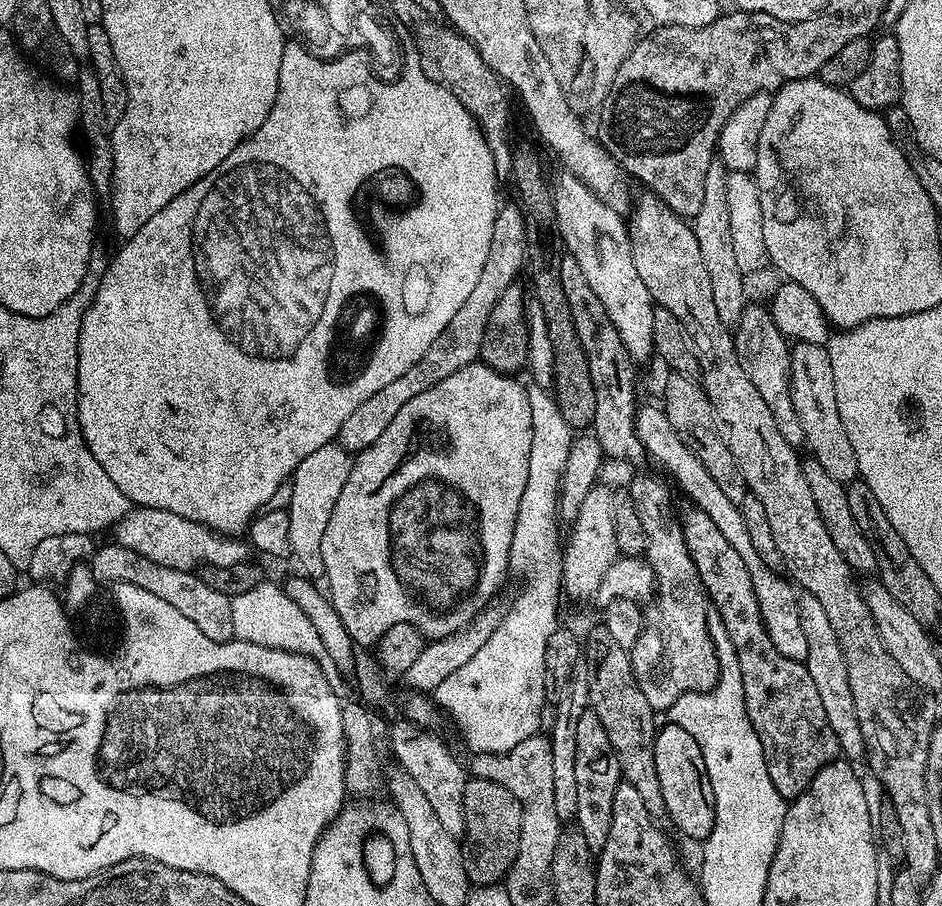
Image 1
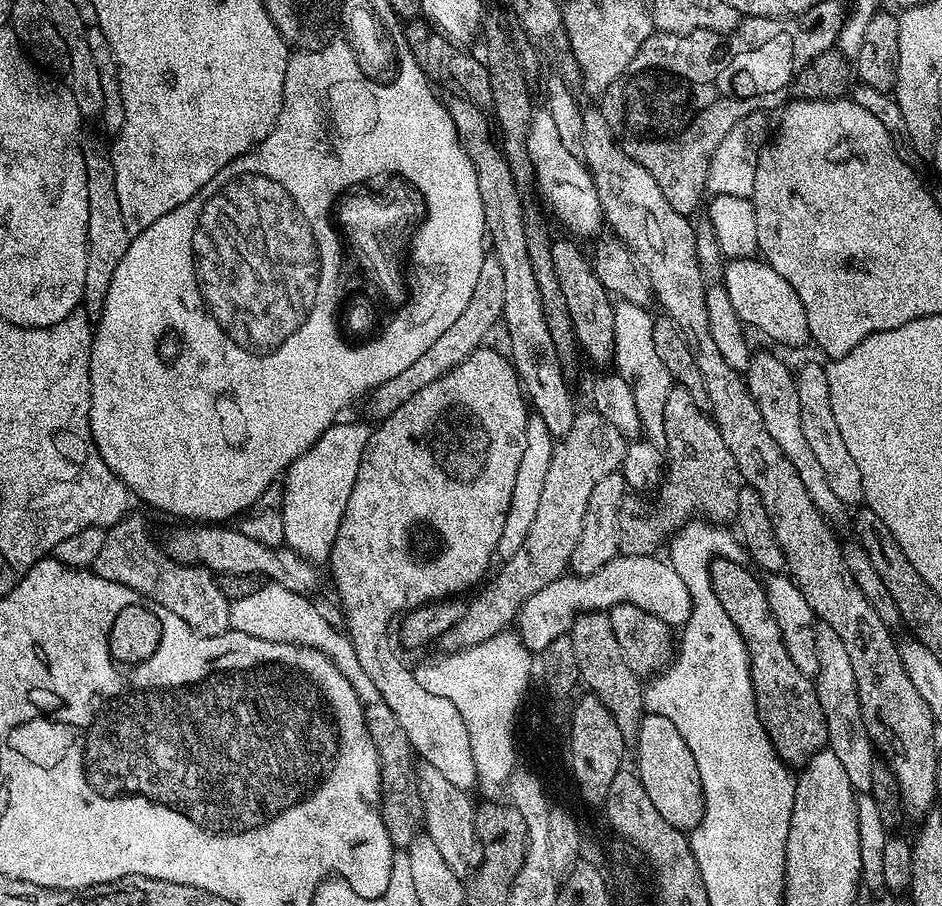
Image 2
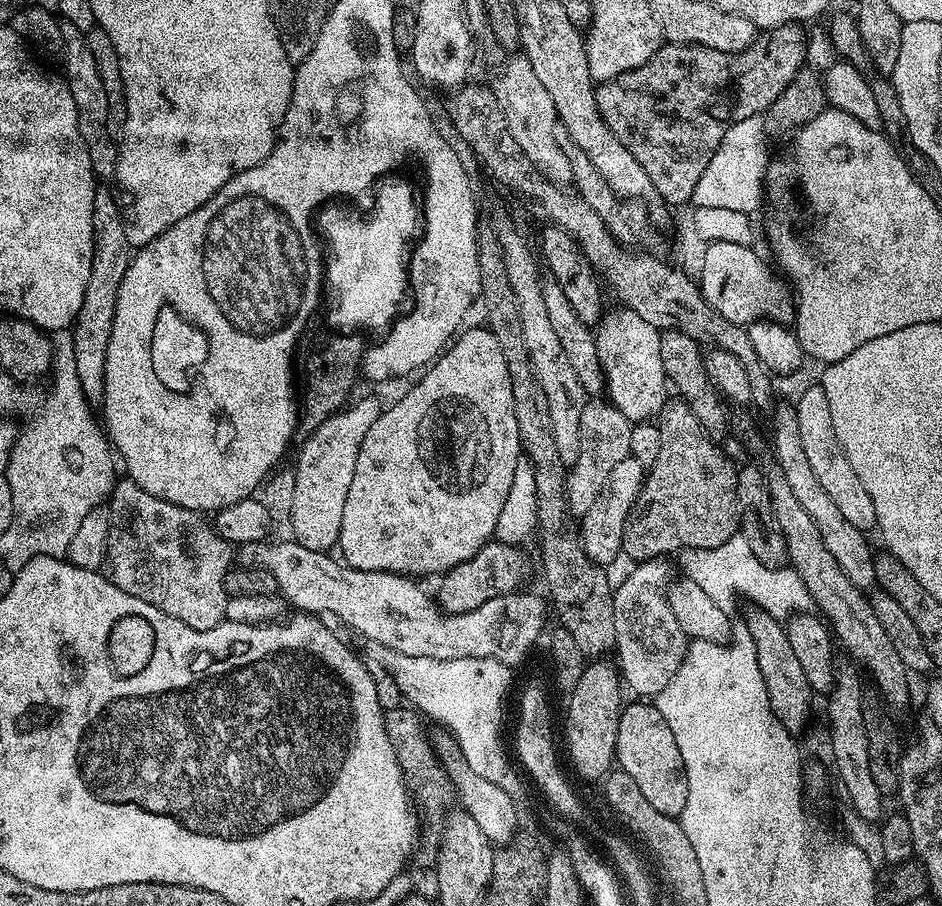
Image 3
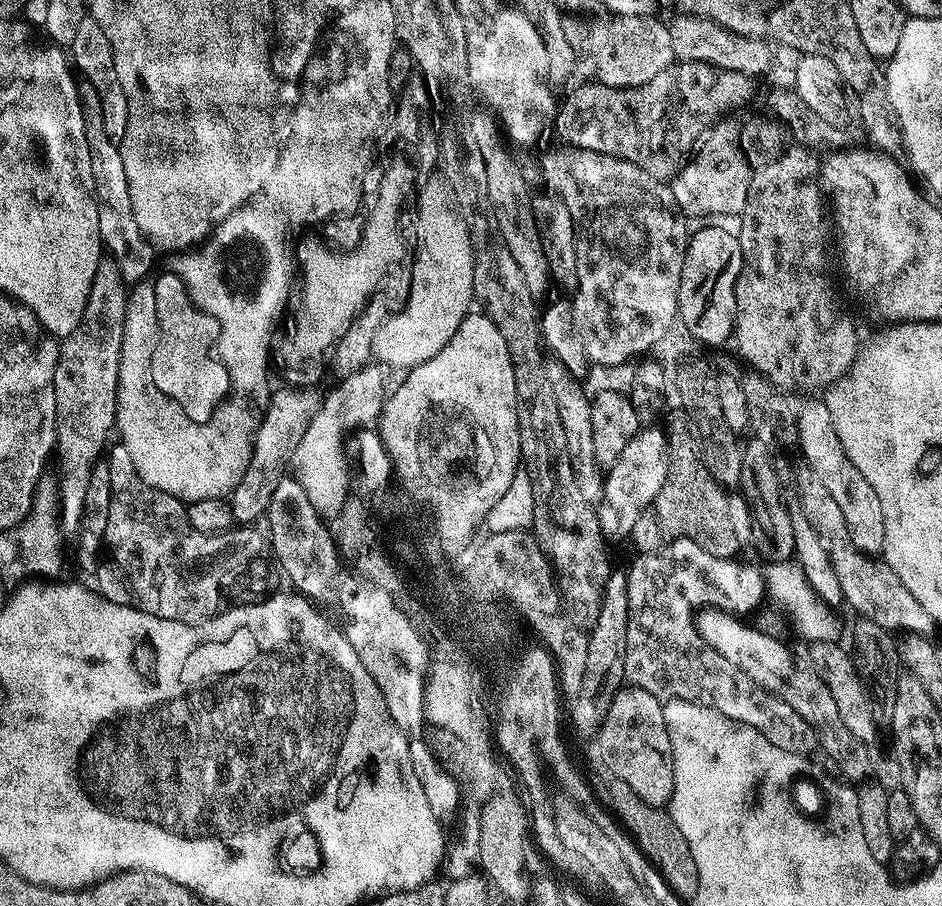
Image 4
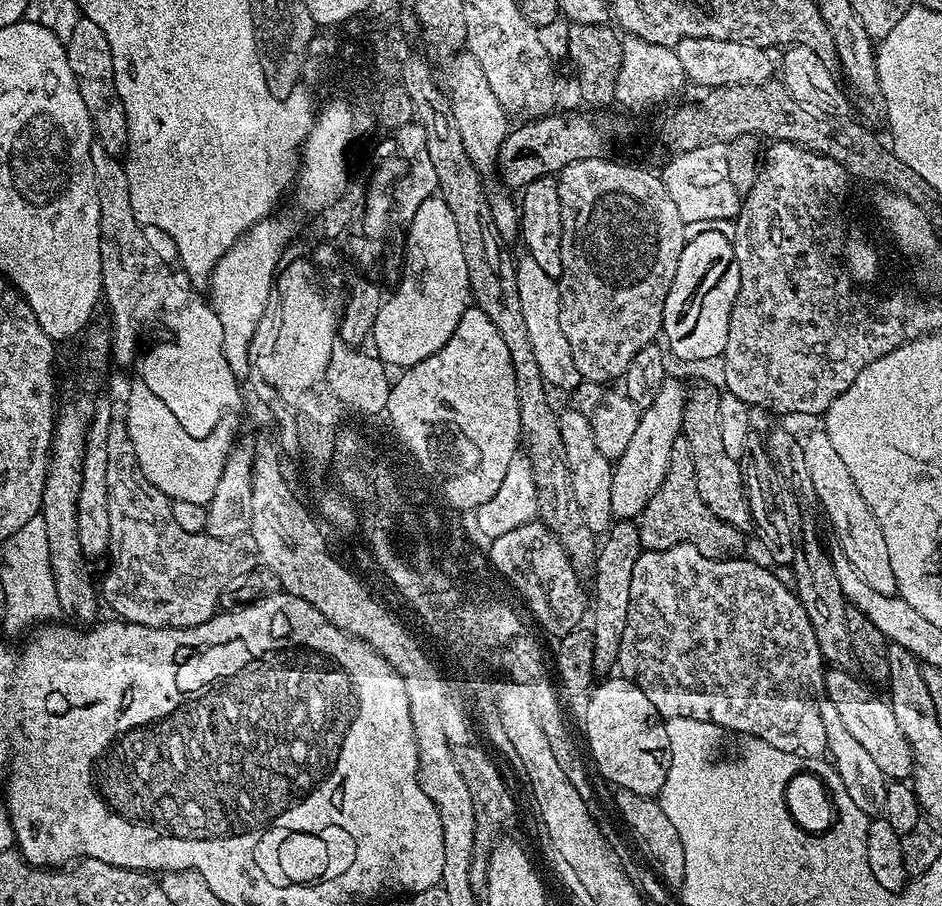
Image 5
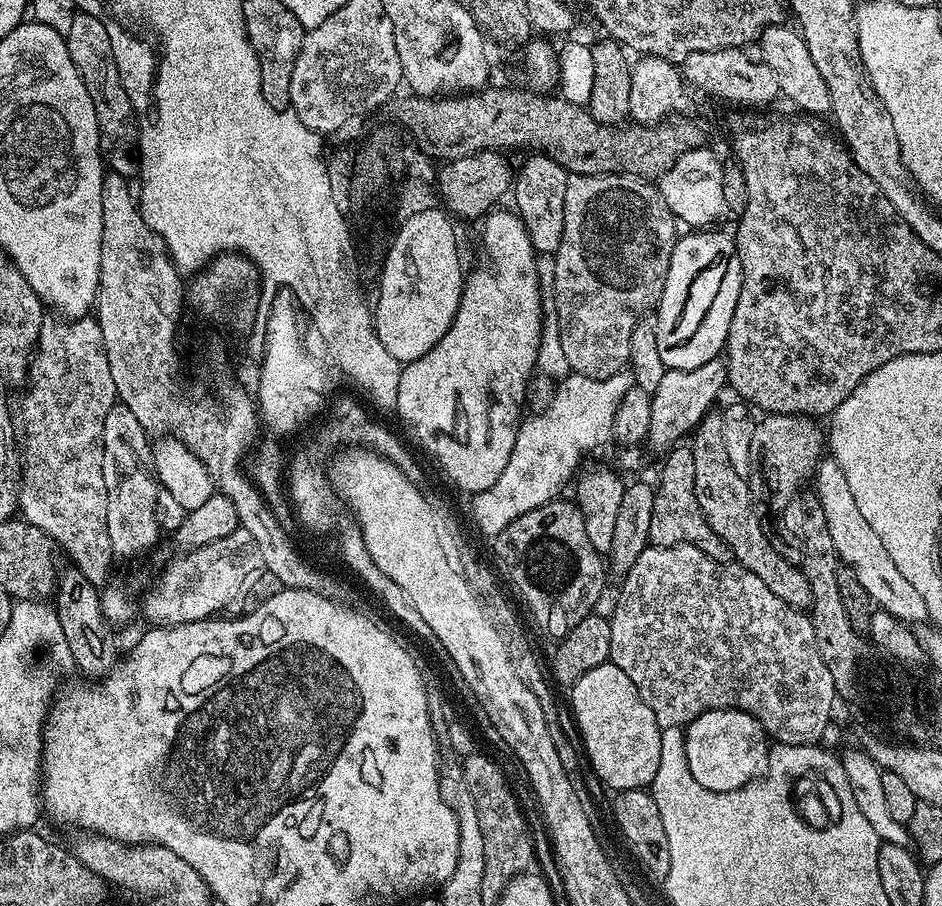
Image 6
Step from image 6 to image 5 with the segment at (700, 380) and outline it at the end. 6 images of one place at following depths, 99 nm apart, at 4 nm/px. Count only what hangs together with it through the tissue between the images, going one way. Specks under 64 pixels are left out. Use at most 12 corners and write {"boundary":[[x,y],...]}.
{"boundary":[[667,378],[612,469],[613,517],[639,517],[684,431],[686,384]]}

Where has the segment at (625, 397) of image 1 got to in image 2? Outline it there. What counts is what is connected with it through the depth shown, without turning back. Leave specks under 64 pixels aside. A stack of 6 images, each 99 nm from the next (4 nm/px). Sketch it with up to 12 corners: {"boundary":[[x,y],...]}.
{"boundary":[[553,239],[576,342],[615,354],[613,297],[575,239]]}

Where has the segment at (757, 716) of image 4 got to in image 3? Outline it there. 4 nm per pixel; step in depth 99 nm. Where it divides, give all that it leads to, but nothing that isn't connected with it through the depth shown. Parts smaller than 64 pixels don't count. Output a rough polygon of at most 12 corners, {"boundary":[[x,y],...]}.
{"boundary":[[648,572],[617,583],[614,656],[623,683],[654,698],[689,633]]}

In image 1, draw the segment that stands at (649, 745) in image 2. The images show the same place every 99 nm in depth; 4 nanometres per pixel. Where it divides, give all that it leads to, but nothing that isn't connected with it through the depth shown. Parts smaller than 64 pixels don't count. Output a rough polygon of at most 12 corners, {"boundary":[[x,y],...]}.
{"boundary":[[665,723],[654,767],[667,819],[703,842],[714,830],[710,774],[694,734]]}

